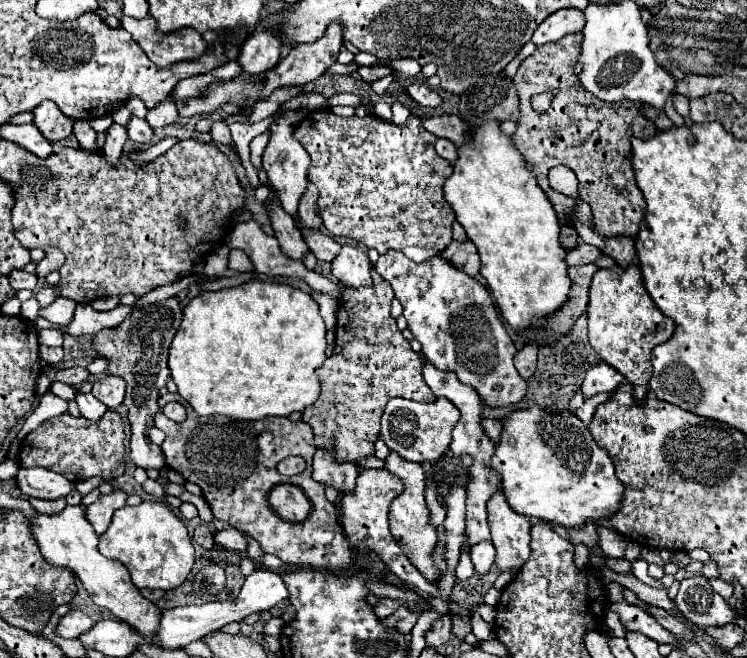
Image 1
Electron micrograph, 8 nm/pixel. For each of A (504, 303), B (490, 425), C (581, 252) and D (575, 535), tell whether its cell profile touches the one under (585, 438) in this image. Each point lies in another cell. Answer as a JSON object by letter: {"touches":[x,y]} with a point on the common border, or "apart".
{"A":"apart","B":{"touches":[499,433]},"C":"apart","D":{"touches":[573,526]}}

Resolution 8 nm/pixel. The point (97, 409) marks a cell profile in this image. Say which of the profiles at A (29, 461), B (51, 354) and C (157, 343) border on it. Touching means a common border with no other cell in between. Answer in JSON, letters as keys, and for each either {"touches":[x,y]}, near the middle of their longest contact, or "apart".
{"A":{"touches":[94,420]},"B":"apart","C":"apart"}

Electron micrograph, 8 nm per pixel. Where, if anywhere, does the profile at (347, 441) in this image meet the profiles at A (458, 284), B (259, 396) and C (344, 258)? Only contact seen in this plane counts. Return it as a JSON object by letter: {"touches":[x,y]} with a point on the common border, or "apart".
{"A":{"touches":[386,281]},"B":{"touches":[319,386]},"C":{"touches":[360,286]}}

